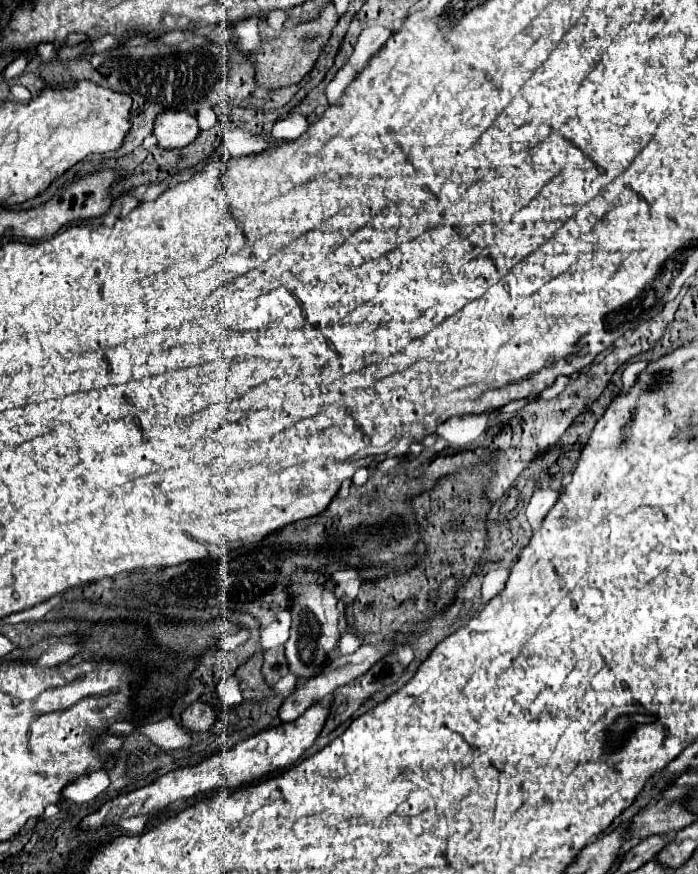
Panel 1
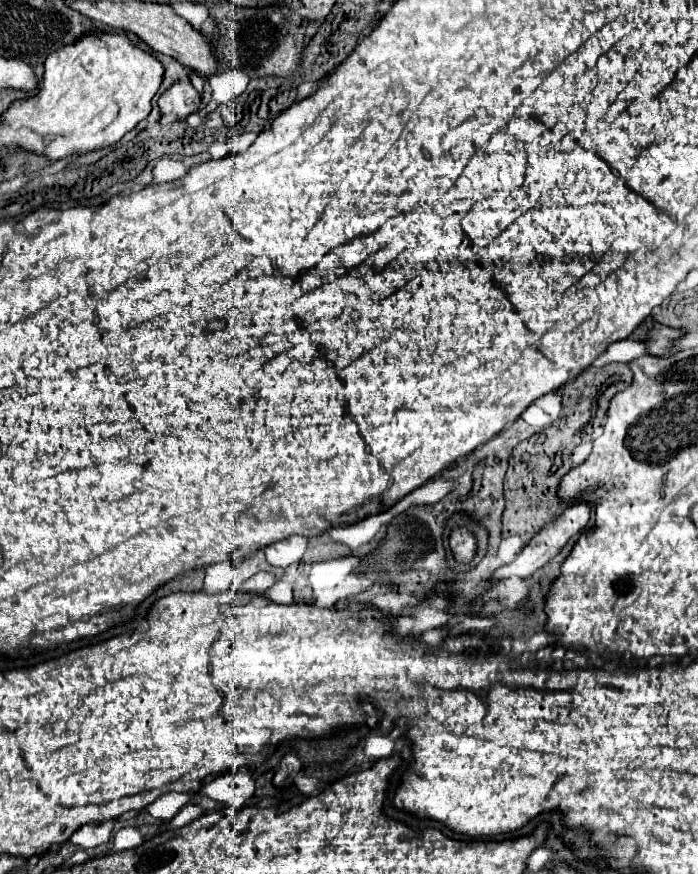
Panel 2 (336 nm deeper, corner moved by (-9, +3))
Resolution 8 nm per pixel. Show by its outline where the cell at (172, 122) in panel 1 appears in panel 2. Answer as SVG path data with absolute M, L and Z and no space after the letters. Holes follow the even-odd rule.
M180 80L174 86L170 86L160 98L158 98L160 112L174 114L180 122L186 120L190 114L198 112L200 108L200 94L194 90L190 80Z

